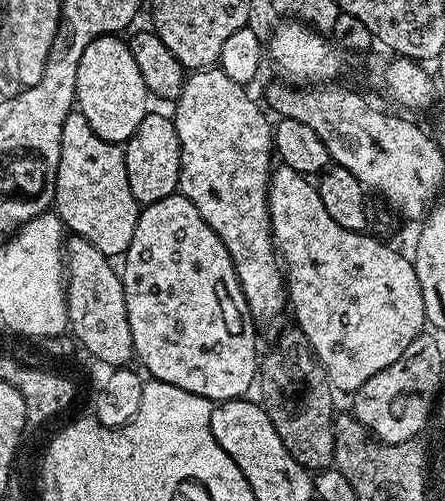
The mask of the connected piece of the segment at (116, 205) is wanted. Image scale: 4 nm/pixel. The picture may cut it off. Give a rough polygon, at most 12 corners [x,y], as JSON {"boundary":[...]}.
{"boundary":[[65,117],[54,214],[122,257],[141,204],[123,147]]}

